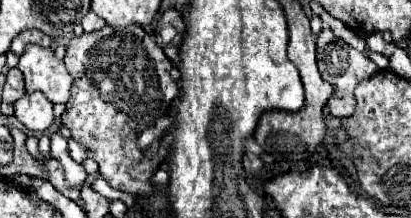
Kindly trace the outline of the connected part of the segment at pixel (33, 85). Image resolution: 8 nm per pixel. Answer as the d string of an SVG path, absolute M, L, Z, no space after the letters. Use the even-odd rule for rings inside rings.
M30 43L20 55L18 69L24 75L26 93L42 91L52 103L66 103L72 95L72 77L50 47Z

